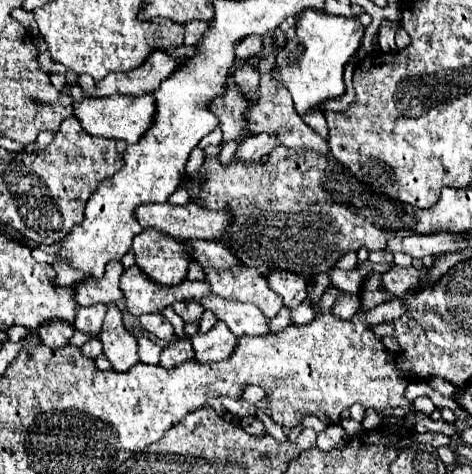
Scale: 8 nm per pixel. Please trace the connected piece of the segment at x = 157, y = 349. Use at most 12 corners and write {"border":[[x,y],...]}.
{"border":[[148,337],[138,339],[142,363],[156,365],[162,347]]}

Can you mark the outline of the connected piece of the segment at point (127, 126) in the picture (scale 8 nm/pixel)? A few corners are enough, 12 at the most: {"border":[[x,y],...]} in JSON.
{"border":[[154,97],[74,101],[92,137],[134,145],[154,121]]}

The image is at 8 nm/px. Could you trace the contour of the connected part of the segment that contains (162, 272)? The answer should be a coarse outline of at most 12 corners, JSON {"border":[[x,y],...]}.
{"border":[[156,229],[132,245],[138,267],[158,285],[188,271],[184,245]]}

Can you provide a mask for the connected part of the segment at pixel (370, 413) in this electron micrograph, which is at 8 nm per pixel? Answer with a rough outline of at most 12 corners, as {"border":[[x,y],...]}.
{"border":[[366,409],[364,429],[376,429],[382,415],[376,409]]}

